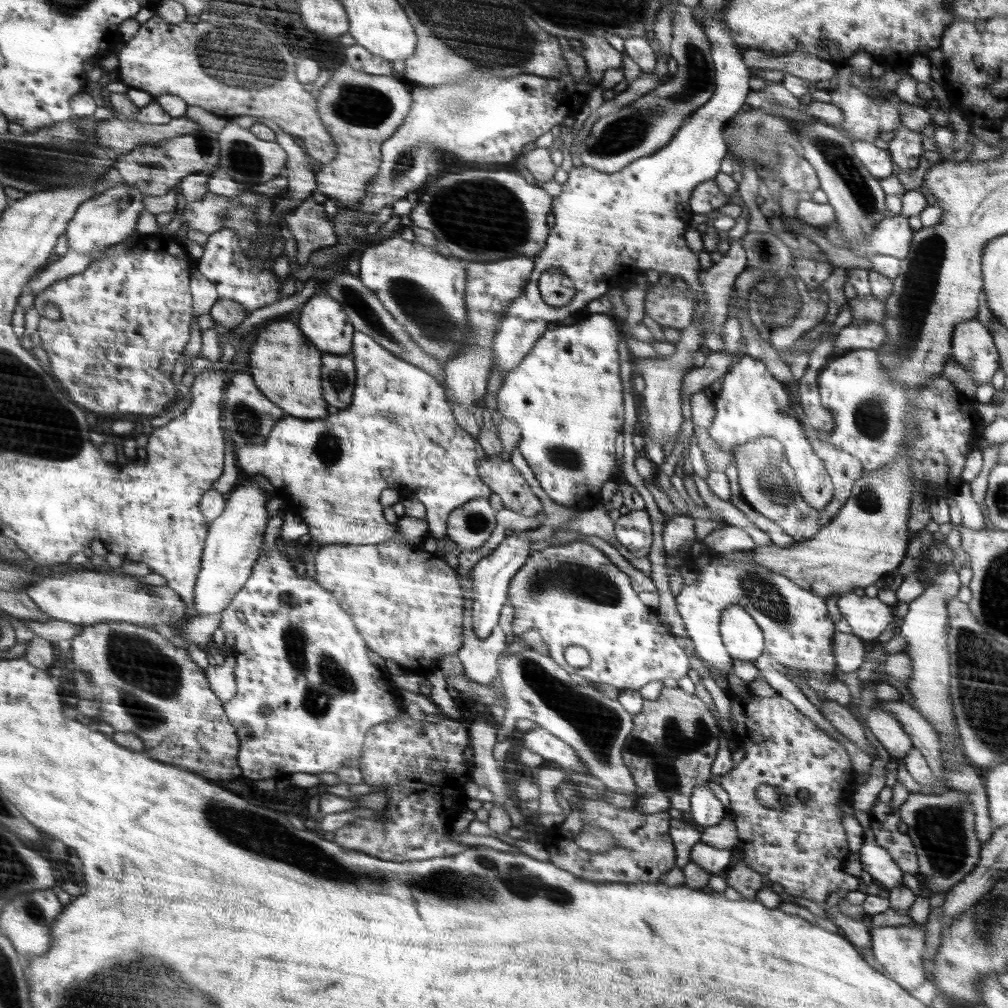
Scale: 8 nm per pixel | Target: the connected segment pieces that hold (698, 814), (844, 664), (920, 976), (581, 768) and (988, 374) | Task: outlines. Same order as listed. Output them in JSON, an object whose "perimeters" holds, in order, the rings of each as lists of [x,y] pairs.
{"perimeters":[[[[708,783],[696,786],[692,791],[691,803],[692,808],[688,811],[688,816],[700,826],[718,825],[727,815],[725,807],[708,787]]],[[[836,631],[834,636],[836,666],[843,673],[856,673],[865,662],[867,654],[865,641],[854,634]]],[[[916,923],[914,926],[882,926],[871,928],[872,951],[875,959],[882,964],[884,974],[892,980],[900,980],[904,988],[914,990],[926,980],[923,960],[926,948],[926,926]]],[[[536,727],[526,731],[523,738],[523,748],[536,752],[547,761],[560,764],[561,768],[571,768],[577,772],[589,774],[586,763],[580,759],[579,753],[572,745],[566,744],[548,730]]],[[[978,319],[960,322],[955,327],[952,355],[977,386],[991,382],[1000,367],[1000,354],[992,335]]]]}

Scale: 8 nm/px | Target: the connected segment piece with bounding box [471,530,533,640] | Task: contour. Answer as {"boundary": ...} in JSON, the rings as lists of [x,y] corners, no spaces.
{"boundary":[[[530,531],[507,532],[498,548],[482,558],[473,568],[471,620],[474,634],[478,640],[488,638],[491,632],[495,630],[495,626],[498,625],[498,618],[500,618],[500,610],[507,601],[508,584],[511,583],[516,572],[520,571],[520,568],[527,563],[533,543],[533,540],[527,536],[528,532]]]}

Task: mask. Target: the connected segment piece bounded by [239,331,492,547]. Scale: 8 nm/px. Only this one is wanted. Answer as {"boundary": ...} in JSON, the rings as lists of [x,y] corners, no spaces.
{"boundary":[[[359,331],[355,333],[355,344],[352,344],[350,356],[355,360],[356,367],[351,406],[322,419],[283,416],[272,427],[264,443],[246,445],[239,450],[241,468],[246,475],[262,474],[286,496],[292,508],[302,516],[311,541],[320,547],[388,542],[410,546],[398,531],[398,522],[390,523],[384,517],[379,499],[384,488],[412,494],[411,497],[424,503],[429,534],[436,540],[446,537],[452,511],[472,499],[488,498],[492,494],[490,486],[484,484],[479,476],[480,460],[486,457],[482,446],[455,420],[446,390],[431,373],[402,360],[371,336]]]}

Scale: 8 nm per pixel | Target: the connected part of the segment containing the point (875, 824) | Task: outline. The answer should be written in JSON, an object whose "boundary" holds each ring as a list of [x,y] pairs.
{"boundary":[[[878,801],[868,812],[870,828],[875,834],[878,846],[888,851],[902,872],[918,874],[920,866],[912,839],[898,829],[901,821],[899,809],[893,808],[890,803]]]}

